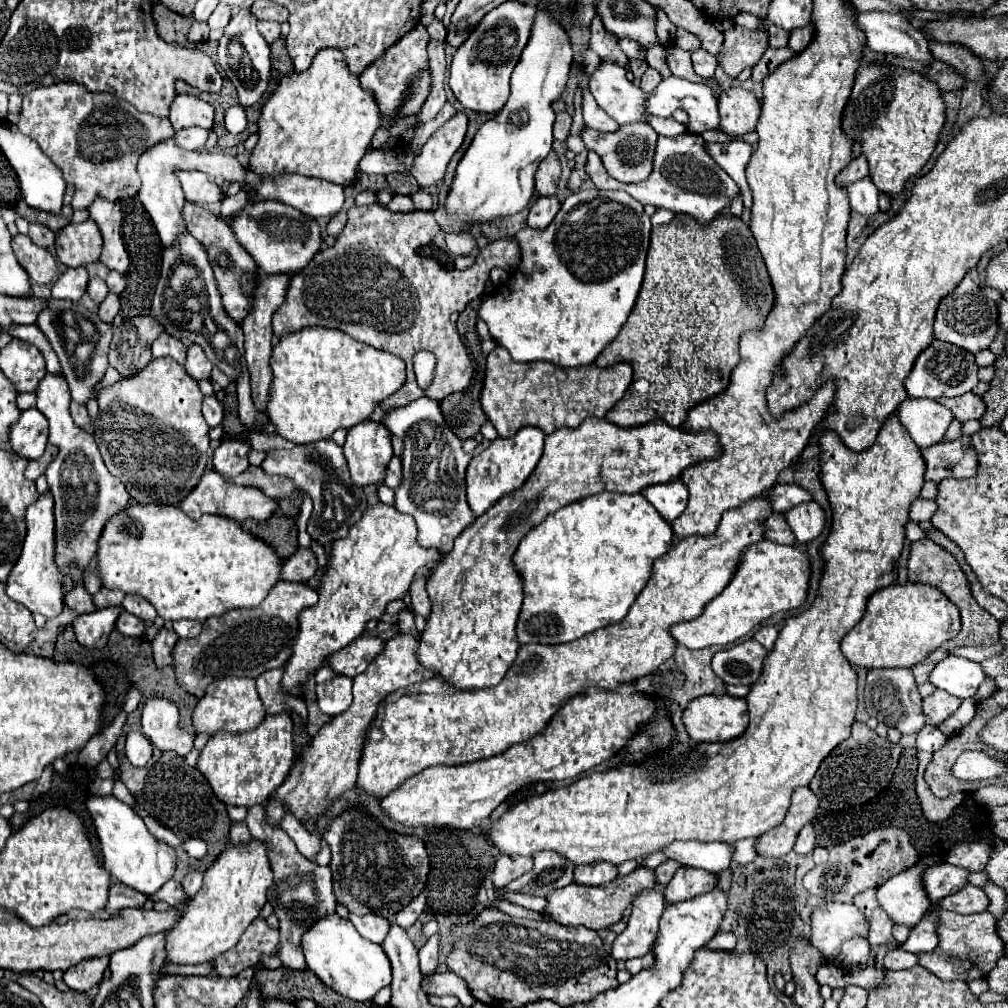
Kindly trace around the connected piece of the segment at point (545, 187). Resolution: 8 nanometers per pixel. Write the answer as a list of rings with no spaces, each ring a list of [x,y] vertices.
[[[552,150],[542,164],[538,166],[538,172],[534,176],[534,188],[540,196],[556,196],[556,184],[560,178],[560,160],[558,154]]]

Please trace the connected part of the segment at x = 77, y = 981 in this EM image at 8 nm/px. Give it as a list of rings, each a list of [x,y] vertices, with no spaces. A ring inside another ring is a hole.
[[[102,956],[98,960],[84,960],[82,964],[76,964],[74,968],[68,968],[64,972],[64,982],[76,992],[86,992],[104,978],[106,970],[108,970],[108,956]]]

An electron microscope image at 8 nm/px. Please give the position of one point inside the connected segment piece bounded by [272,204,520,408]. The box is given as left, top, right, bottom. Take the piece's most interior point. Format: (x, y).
(376, 252)

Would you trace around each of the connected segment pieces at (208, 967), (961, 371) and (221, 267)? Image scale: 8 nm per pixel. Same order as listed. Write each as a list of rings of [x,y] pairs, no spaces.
[[[164,964],[164,974],[214,974],[214,964],[200,964],[200,966],[184,966],[184,968],[170,968]]]
[[[934,340],[918,358],[916,364],[906,378],[904,386],[910,398],[932,398],[938,400],[942,396],[962,396],[970,392],[978,384],[978,366],[974,362],[974,354],[966,352],[964,348],[958,348],[954,344],[942,344],[940,340]]]
[[[186,202],[186,228],[192,228],[192,234],[206,246],[208,250],[208,256],[210,256],[210,264],[214,268],[214,276],[218,280],[218,288],[222,292],[222,302],[224,302],[224,308],[226,312],[230,312],[230,316],[234,320],[242,320],[246,314],[248,314],[248,308],[250,308],[250,302],[248,298],[242,294],[242,288],[240,288],[240,276],[246,272],[246,274],[256,274],[256,264],[254,264],[254,258],[238,244],[236,236],[232,234],[232,230],[228,228],[228,224],[218,218],[216,214],[212,214],[210,210],[206,210],[204,206],[198,206],[198,204],[192,204],[192,202]]]

